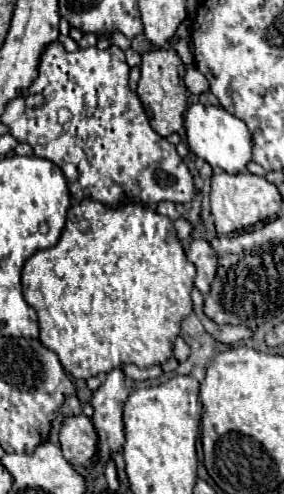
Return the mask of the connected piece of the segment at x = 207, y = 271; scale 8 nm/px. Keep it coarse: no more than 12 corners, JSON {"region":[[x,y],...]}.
{"region":[[205,239],[187,247],[187,259],[197,267],[195,287],[207,293],[217,255]]}

